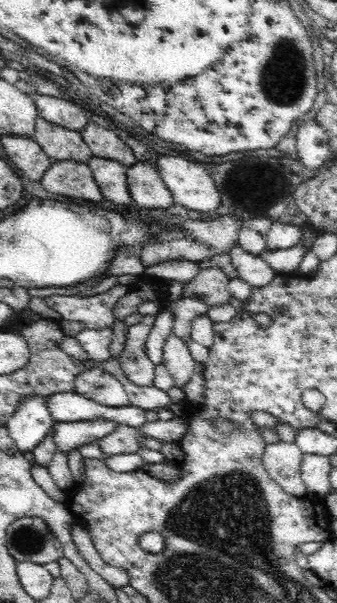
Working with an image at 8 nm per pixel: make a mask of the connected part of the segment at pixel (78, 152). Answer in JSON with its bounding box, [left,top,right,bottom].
[31,117,94,164]

